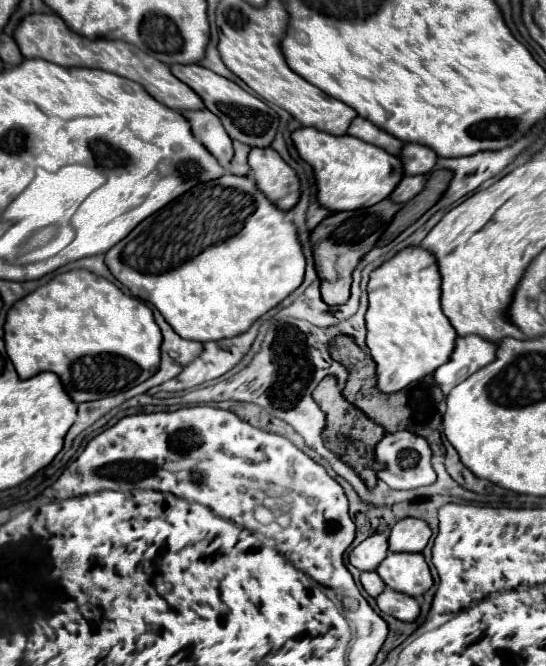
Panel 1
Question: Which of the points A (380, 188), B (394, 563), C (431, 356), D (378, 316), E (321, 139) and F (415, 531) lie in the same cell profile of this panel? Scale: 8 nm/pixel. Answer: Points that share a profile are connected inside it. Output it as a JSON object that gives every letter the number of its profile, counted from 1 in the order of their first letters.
{"A":1,"B":2,"C":3,"D":3,"E":1,"F":4}

